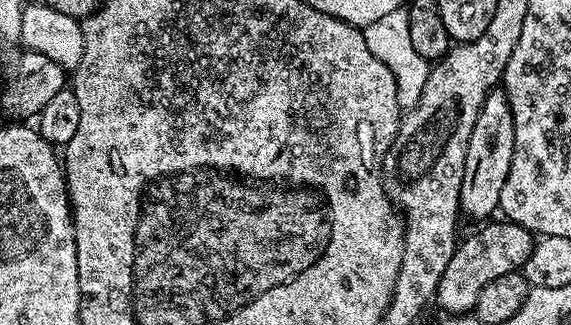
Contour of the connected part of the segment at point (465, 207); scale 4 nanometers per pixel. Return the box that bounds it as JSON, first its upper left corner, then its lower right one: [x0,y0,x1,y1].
[460,87,514,221]

